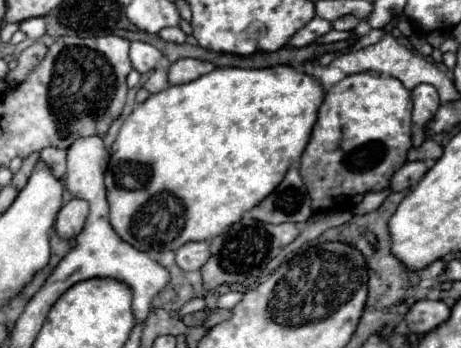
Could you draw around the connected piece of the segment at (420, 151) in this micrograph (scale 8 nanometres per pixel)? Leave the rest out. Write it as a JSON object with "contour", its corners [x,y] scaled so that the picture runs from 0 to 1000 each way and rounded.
{"contour":[[[924,399],[911,422],[898,422],[889,434],[889,457],[907,457],[907,463],[924,463],[924,457],[950,457],[959,445],[959,422],[950,411],[941,411],[937,399]]]}

